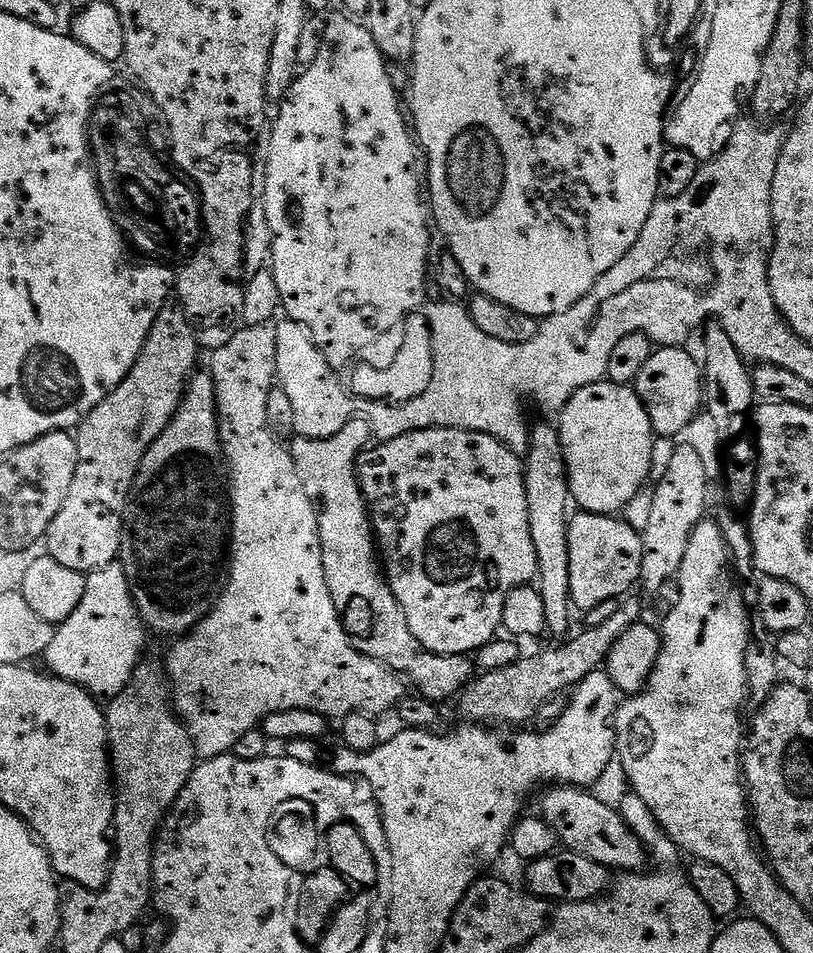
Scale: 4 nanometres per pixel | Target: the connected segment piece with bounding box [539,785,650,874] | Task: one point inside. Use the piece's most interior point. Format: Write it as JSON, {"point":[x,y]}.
{"point":[584,824]}

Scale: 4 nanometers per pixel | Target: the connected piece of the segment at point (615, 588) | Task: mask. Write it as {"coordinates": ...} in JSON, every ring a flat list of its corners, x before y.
{"coordinates":[[577,511,568,521,568,537,570,538,570,594,577,609,589,610,601,606,604,602,619,601,632,587,637,587,642,570,644,538,623,518,617,518,615,515,596,516,592,512]]}

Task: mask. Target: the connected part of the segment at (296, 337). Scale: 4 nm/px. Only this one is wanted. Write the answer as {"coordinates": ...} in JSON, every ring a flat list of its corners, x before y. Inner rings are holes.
{"coordinates":[[295,322,276,324,278,334,278,358,276,359,276,378,279,387,286,390,290,403,294,405,294,426,296,436,305,436,321,440,330,438,350,422,352,404,348,404,348,396,336,388,332,380,332,372,324,368,324,360,312,352,312,340,308,340,308,328]]}

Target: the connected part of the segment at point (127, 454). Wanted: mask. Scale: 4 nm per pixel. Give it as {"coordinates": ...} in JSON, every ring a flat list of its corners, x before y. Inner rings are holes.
{"coordinates":[[176,302,165,304,130,374,126,374,124,381,105,400,98,402,98,406,94,406,94,410,90,410,90,414,75,429,78,470,74,470,74,483,70,485,70,494,66,494,66,502,62,502,62,510,58,510,54,522,50,522,48,533,42,541,43,547,48,547,45,548,47,555,52,556,54,562,62,562,62,566,85,574,117,563,122,546,124,509,128,507,128,495,136,481,138,466,146,450,150,450,158,434,166,430,166,426,180,409,186,385,198,368,196,352,198,353,196,329,192,327,184,309]]}

